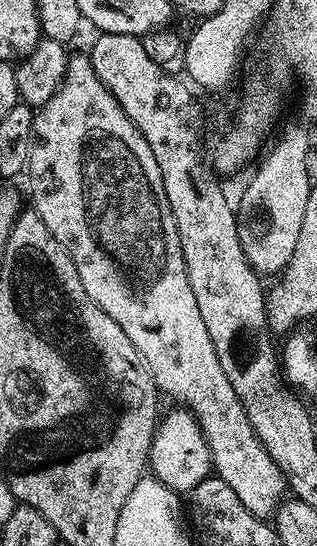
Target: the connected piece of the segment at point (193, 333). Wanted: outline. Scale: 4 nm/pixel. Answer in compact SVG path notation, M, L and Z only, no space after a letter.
M73 52L69 56L64 81L58 91L54 91L54 95L49 101L41 109L35 110L35 115L34 139L26 170L28 185L32 188L31 208L35 209L38 215L42 215L42 223L46 223L46 227L50 227L50 235L54 235L54 239L58 239L58 243L62 243L62 247L70 255L74 267L78 267L78 279L82 279L82 287L86 287L86 295L90 295L90 299L94 299L94 303L98 303L98 307L102 307L102 311L106 311L106 315L110 315L110 319L114 319L114 323L118 323L118 327L122 327L122 331L126 331L130 343L134 343L134 347L142 355L157 390L161 394L169 393L176 400L173 402L186 407L188 412L195 415L196 421L200 424L202 435L208 444L208 453L212 457L215 476L220 477L222 483L226 483L226 487L230 487L230 491L234 491L234 495L238 495L238 499L242 499L242 507L246 507L246 511L250 511L261 519L271 518L280 508L281 501L285 500L286 482L278 463L274 463L274 459L270 459L266 447L262 447L262 443L246 415L246 407L242 407L230 379L226 379L226 371L222 371L222 363L218 363L218 355L214 351L210 331L206 331L206 323L198 311L198 302L194 299L194 291L190 291L190 279L186 275L186 259L182 259L182 243L178 239L178 227L174 227L174 215L170 211L170 203L166 203L166 191L162 188L162 171L158 171L158 163L150 152L150 143L146 143L146 139L142 139L142 131L138 131L138 127L134 127L134 123L130 123L126 111L122 111L122 107L118 107L118 99L114 99L114 95L110 95L106 83L102 83L102 79L98 79L98 71L94 71L91 56L87 52Z

